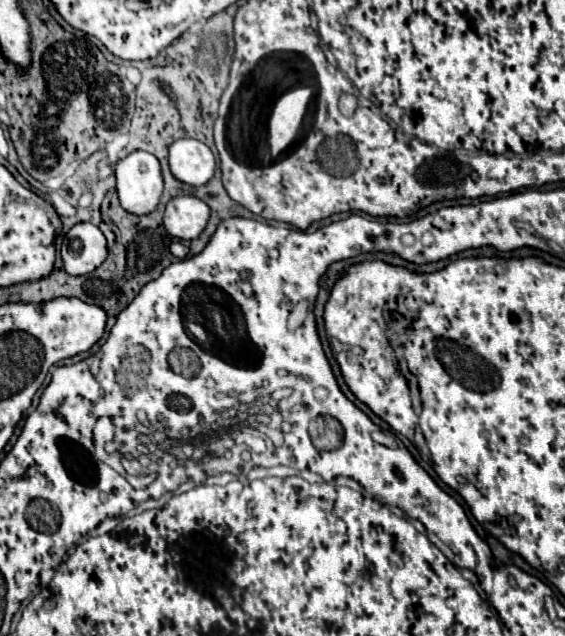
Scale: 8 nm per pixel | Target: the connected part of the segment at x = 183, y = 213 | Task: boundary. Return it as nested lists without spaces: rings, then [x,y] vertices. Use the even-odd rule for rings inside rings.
[[[176,196],[166,204],[164,228],[170,236],[180,240],[198,238],[206,228],[210,216],[208,204],[196,196]]]

